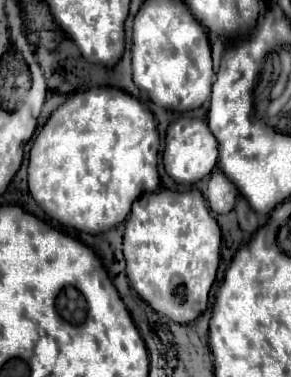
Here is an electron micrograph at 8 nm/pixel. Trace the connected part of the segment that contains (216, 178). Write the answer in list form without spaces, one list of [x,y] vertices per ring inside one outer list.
[[[215,167],[209,177],[209,207],[215,213],[229,213],[235,205],[235,199],[237,199],[235,185],[231,185],[223,171]]]

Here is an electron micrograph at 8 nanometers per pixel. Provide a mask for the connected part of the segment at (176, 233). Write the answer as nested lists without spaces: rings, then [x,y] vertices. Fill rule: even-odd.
[[[169,189],[143,193],[125,221],[123,255],[127,261],[127,279],[143,301],[175,323],[189,323],[207,309],[209,291],[219,267],[219,251],[221,229],[197,189],[185,193]],[[173,275],[181,277],[185,285],[183,299],[173,293]]]

